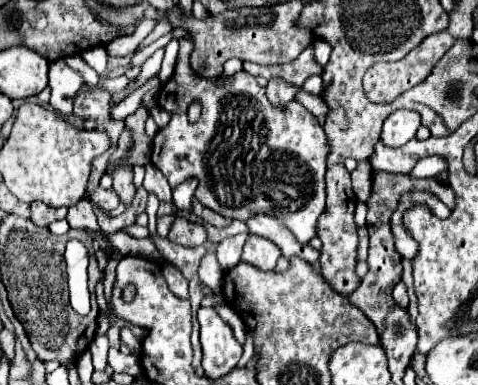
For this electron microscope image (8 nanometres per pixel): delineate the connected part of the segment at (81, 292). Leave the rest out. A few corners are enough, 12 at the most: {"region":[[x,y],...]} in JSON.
{"region":[[70,239],[66,259],[70,305],[91,310],[88,249]]}

